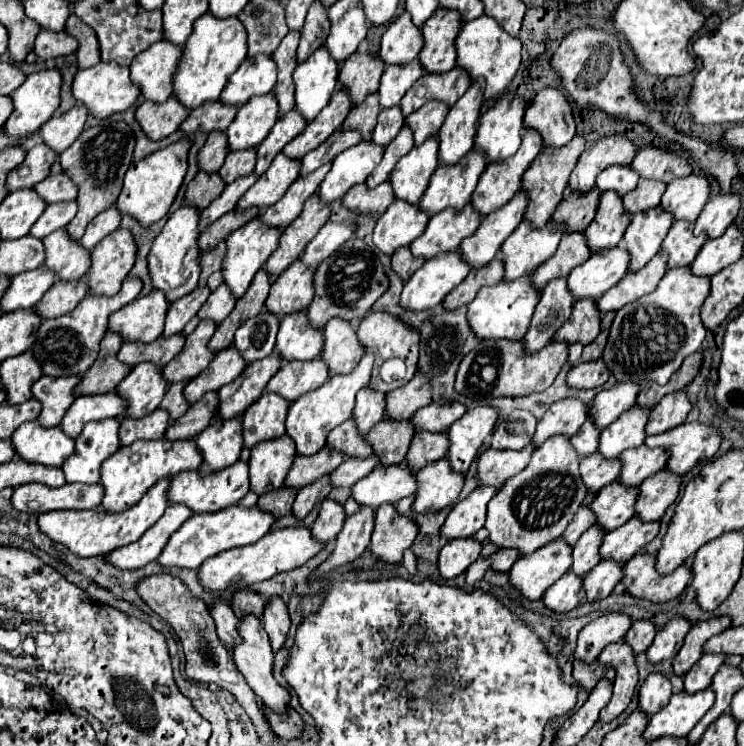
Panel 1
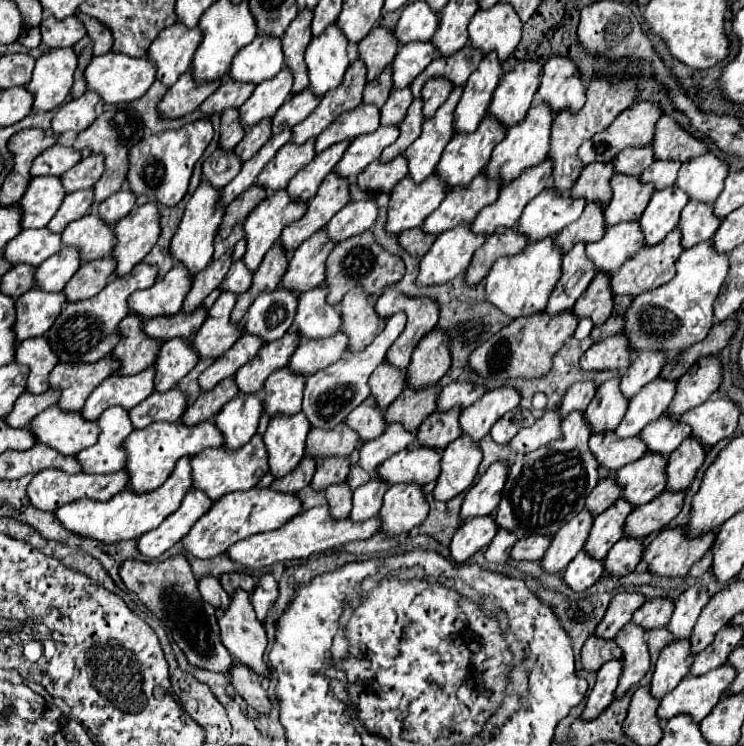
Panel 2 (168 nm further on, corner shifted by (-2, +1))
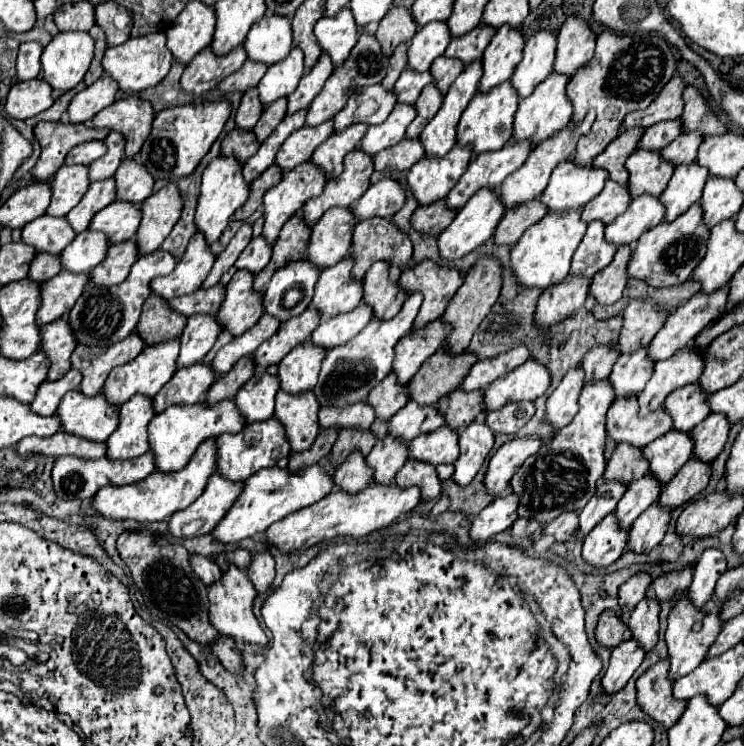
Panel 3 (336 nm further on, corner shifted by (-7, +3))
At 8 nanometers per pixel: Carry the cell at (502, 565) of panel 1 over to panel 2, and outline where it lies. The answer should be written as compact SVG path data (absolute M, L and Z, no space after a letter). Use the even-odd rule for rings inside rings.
M526 536L518 540L510 552L512 560L540 560L550 546L552 536Z

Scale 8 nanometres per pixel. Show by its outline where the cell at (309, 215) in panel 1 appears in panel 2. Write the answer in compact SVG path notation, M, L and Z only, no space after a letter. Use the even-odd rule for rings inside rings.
M336 172L326 176L318 194L308 202L306 214L300 220L296 220L284 228L284 232L280 236L280 244L284 244L286 250L294 250L306 238L310 238L316 230L324 228L330 222L330 218L342 206L346 206L350 202L348 186L350 186L350 180L340 178Z

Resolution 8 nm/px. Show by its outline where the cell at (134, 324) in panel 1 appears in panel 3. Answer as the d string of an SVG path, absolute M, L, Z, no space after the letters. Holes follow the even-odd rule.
M195 234L183 254L183 258L177 262L175 270L169 276L155 278L149 286L151 292L163 300L171 300L177 296L185 296L201 288L201 282L207 278L211 266L215 262L215 256L211 254L209 246L203 240L203 234Z

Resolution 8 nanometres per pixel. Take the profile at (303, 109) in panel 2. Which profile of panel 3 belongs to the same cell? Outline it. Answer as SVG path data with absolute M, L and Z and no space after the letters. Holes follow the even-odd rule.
M323 54L319 58L319 62L301 78L295 94L291 94L289 100L289 106L287 106L287 116L289 114L295 114L299 110L305 110L311 106L311 102L315 100L315 96L323 90L323 84L327 82L327 78L331 76L333 72L333 66L331 66L331 60Z

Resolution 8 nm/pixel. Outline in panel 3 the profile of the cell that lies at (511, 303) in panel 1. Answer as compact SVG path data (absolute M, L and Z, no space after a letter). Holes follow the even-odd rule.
M575 210L575 214L559 214L559 218L555 218L555 214L547 214L535 226L531 226L531 230L523 234L523 238L519 238L519 242L511 250L511 270L521 288L545 290L567 278L571 256L587 230L587 224L581 222L579 214L581 210Z

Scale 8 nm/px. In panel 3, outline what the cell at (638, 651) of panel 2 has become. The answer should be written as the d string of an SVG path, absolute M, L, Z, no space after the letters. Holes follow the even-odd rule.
M639 602L637 608L631 612L627 626L633 632L633 638L645 652L651 652L657 644L659 632L659 604L657 602Z

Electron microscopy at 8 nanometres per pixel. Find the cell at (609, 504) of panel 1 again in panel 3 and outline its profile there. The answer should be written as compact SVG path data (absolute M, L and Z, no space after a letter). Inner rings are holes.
M669 430L663 438L651 442L651 446L643 448L643 456L649 460L649 470L655 480L665 486L691 458L691 438L687 434L675 434Z

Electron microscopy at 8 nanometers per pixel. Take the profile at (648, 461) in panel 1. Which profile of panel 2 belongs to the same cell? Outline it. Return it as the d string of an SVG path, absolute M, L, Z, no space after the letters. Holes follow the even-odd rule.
M662 414L662 418L654 420L654 424L648 424L640 438L646 442L650 452L660 452L662 456L668 456L678 448L678 444L690 436L690 428L686 424L678 424L676 416Z

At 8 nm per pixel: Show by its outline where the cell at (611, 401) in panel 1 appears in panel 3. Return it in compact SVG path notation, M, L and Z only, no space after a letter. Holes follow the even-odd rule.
M723 286L723 290L717 290L717 294L709 294L707 298L703 298L703 294L695 294L693 298L689 298L687 302L683 302L669 318L667 322L663 324L663 328L655 334L655 338L651 340L651 344L647 346L647 354L649 354L649 360L655 364L655 362L661 362L665 358L671 358L671 354L683 350L685 346L691 346L691 342L695 340L695 336L709 324L717 318L717 312L725 306L727 302L727 286Z

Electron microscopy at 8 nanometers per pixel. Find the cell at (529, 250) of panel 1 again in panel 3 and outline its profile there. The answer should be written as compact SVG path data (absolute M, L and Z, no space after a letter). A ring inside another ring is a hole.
M567 160L553 170L539 200L549 208L549 212L579 210L603 190L605 180L607 172L591 166L577 168L573 160Z

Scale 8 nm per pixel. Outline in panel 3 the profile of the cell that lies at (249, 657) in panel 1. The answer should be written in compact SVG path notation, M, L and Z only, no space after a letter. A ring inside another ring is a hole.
M231 566L223 574L221 582L215 582L215 586L209 586L209 622L223 636L229 636L233 640L245 640L247 644L267 646L269 638L265 636L263 628L259 626L259 620L253 614L255 596L257 596L257 592L255 592L249 576L243 570L239 570L237 566Z

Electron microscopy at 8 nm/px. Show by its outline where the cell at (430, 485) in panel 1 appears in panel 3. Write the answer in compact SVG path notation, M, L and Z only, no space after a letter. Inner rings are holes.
M475 420L459 434L459 448L461 454L455 462L453 482L459 486L467 486L475 478L493 448L493 432L483 420Z

